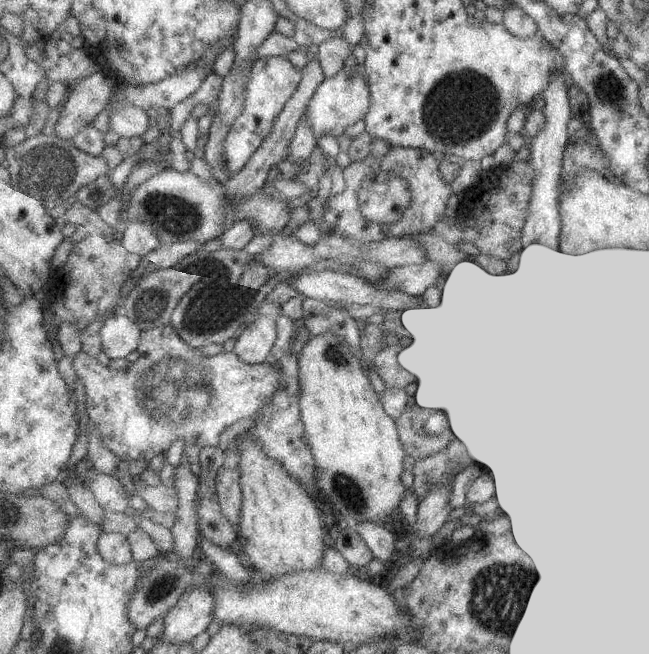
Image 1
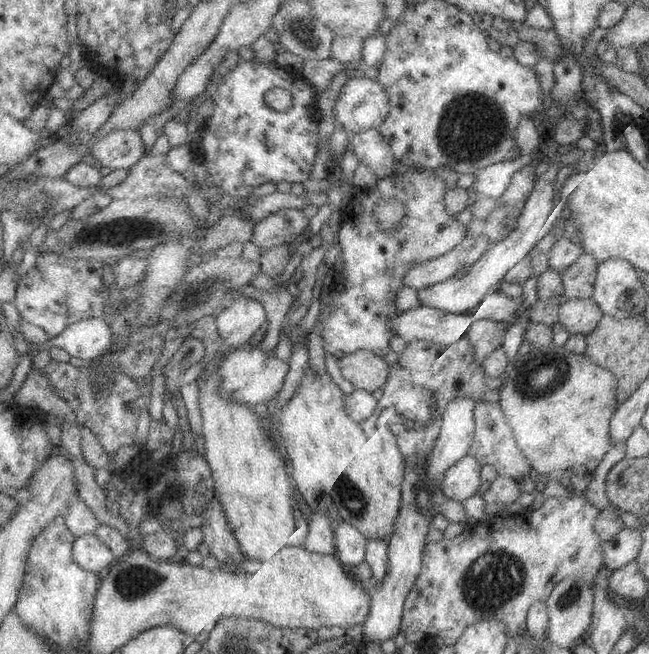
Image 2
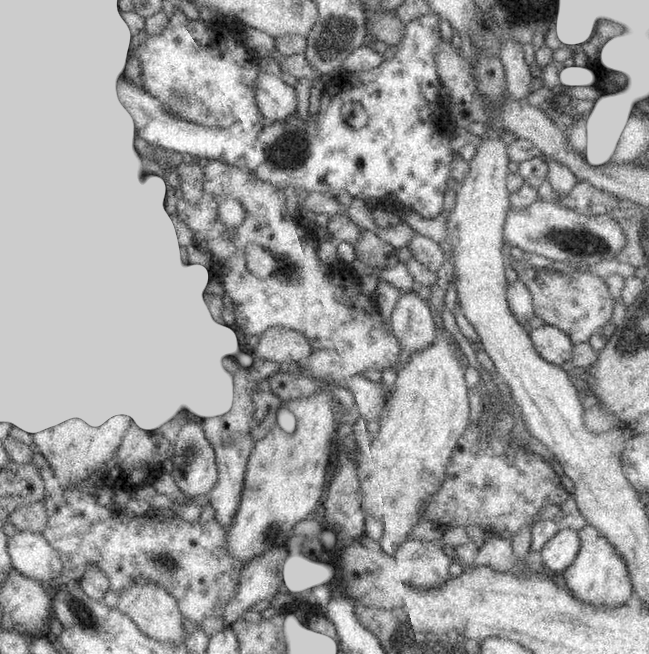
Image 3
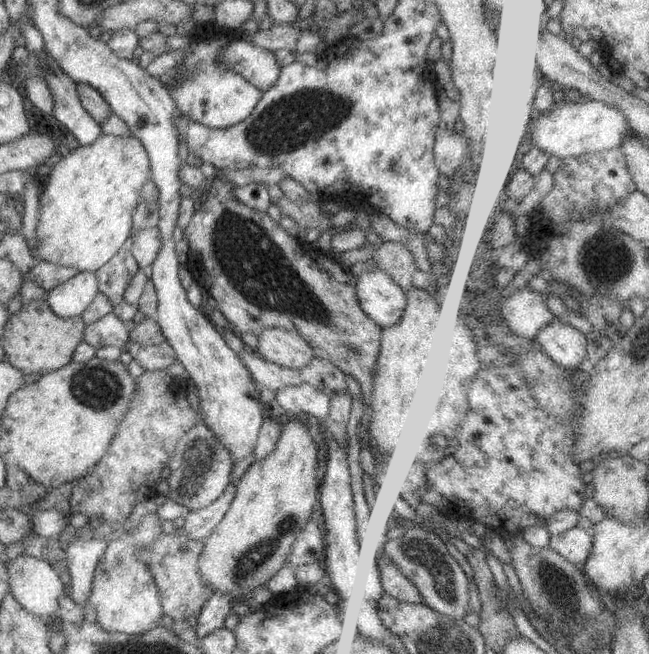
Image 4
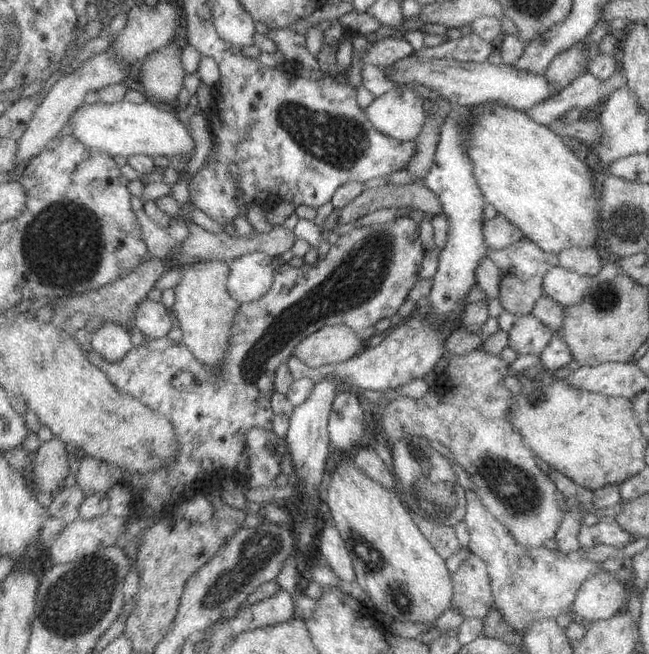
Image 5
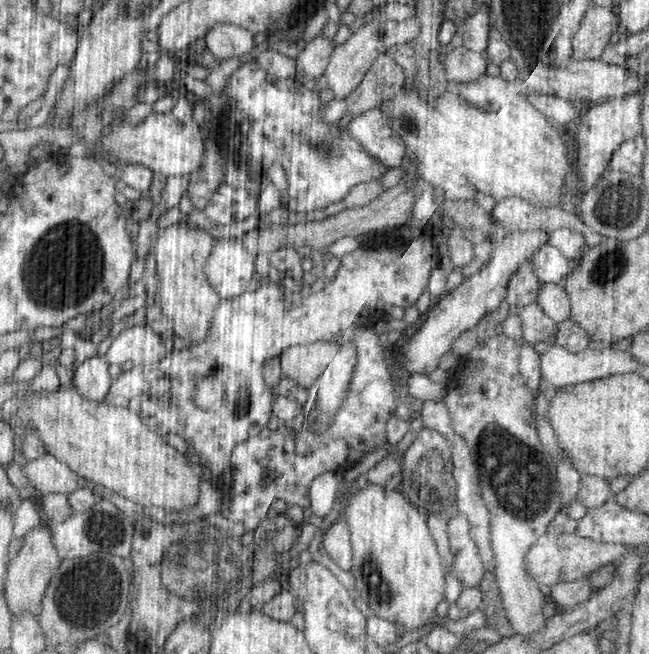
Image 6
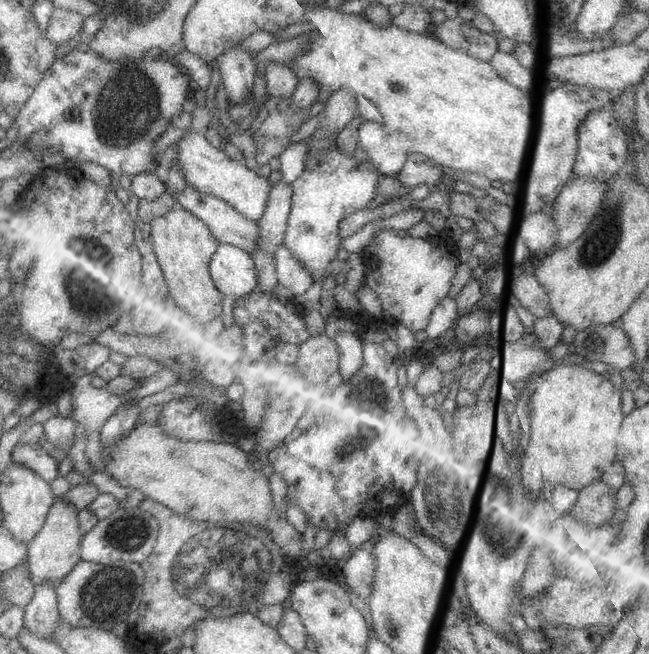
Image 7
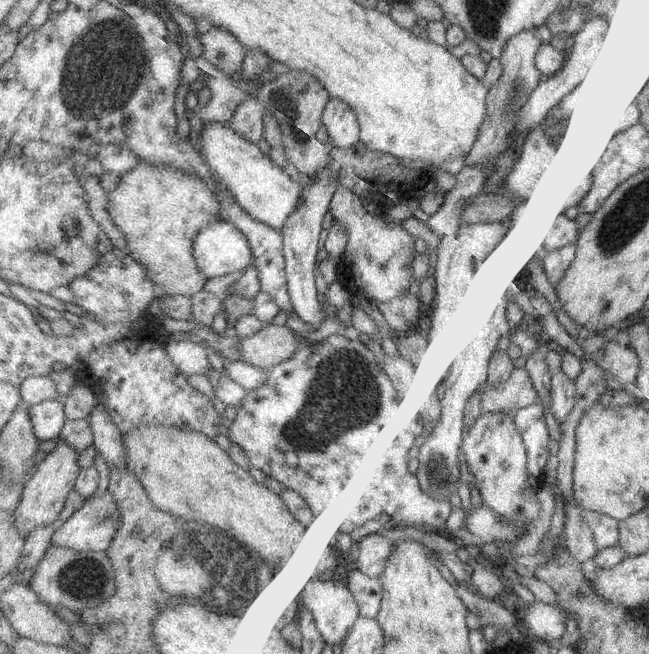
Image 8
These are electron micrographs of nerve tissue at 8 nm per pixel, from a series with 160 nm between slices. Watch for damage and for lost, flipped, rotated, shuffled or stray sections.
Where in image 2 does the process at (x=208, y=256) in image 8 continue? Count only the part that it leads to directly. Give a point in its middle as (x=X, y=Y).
(x=239, y=323)

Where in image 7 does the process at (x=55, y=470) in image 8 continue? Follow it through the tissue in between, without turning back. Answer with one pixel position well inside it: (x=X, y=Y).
(x=55, y=551)

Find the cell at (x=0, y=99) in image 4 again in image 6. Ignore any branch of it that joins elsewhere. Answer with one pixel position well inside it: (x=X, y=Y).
(x=600, y=128)

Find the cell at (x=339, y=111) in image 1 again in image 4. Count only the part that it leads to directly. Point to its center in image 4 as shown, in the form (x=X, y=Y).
(x=259, y=65)

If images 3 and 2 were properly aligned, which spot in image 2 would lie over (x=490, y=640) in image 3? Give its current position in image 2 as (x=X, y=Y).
(x=162, y=639)

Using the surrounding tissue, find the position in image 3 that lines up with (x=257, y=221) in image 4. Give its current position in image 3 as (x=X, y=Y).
(x=279, y=223)

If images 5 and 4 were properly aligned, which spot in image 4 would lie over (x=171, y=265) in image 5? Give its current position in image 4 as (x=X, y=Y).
(x=484, y=273)

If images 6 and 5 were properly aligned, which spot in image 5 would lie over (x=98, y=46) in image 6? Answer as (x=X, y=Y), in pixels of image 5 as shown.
(x=108, y=30)

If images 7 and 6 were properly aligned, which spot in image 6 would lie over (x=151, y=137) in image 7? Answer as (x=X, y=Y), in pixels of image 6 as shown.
(x=139, y=126)

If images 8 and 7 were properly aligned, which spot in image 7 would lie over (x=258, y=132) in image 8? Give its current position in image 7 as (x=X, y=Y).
(x=250, y=158)

